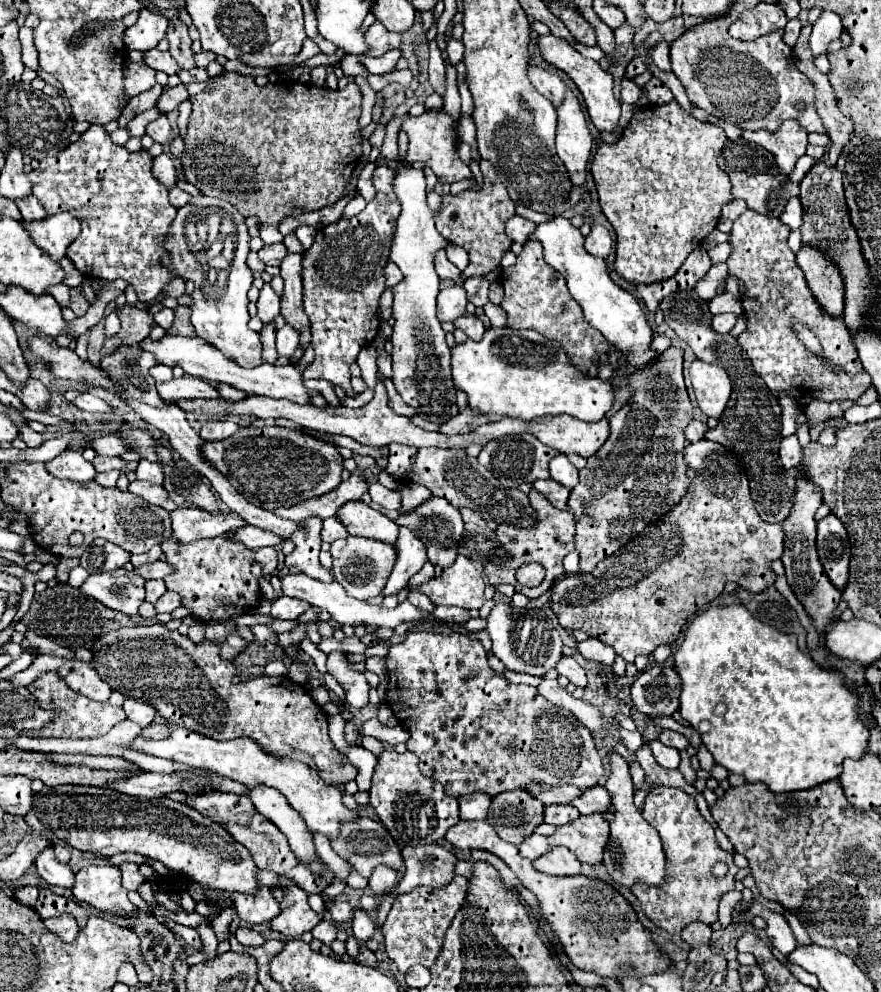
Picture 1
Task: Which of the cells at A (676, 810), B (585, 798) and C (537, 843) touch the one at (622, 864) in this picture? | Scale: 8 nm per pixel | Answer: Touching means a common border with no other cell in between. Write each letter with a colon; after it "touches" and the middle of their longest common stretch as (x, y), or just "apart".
A: touches (663, 851)
B: touches (610, 799)
C: apart

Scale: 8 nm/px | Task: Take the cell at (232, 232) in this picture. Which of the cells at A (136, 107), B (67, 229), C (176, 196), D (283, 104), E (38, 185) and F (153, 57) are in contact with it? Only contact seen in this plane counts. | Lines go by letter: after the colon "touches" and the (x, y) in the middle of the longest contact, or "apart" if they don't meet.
A: apart
B: apart
C: touches (185, 204)
D: touches (228, 202)
E: touches (162, 246)
F: apart

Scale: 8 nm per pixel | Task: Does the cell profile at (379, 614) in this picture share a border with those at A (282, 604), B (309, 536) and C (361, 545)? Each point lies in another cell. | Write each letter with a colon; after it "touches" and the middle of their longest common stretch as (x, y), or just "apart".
A: touches (298, 598)
B: touches (317, 579)
C: touches (347, 592)

